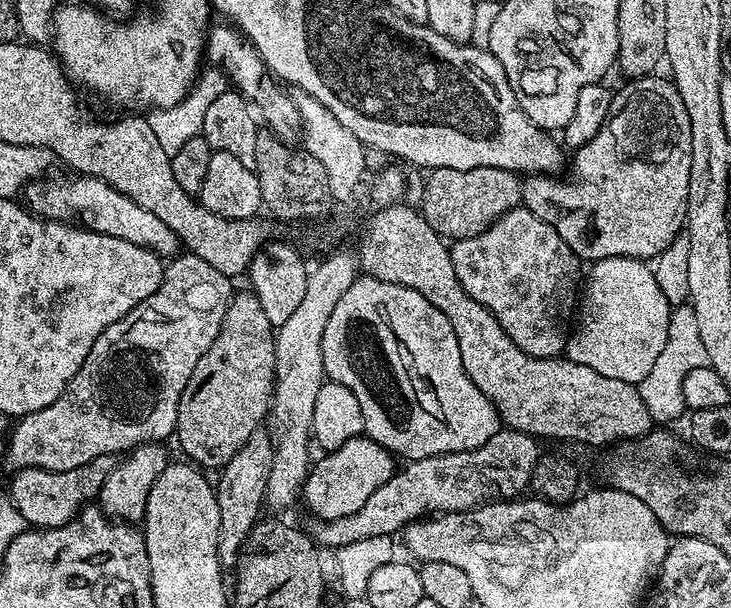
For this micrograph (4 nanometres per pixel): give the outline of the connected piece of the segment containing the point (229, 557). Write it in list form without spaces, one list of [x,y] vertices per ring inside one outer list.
[[[261,430],[249,438],[246,446],[234,454],[234,458],[230,458],[226,467],[219,469],[220,481],[217,479],[214,487],[218,502],[218,558],[221,569],[235,569],[252,527],[261,519],[260,507],[263,509],[266,504],[270,466],[275,453],[273,437]]]

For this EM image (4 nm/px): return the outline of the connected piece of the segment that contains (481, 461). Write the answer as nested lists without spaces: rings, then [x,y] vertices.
[[[501,427],[490,442],[469,452],[409,460],[393,472],[385,484],[378,486],[370,498],[366,498],[366,506],[362,506],[362,510],[337,520],[316,520],[310,535],[321,549],[335,550],[350,546],[350,542],[362,542],[362,538],[395,537],[413,520],[427,514],[467,512],[469,508],[478,508],[497,498],[519,497],[523,493],[520,491],[531,485],[532,471],[542,455],[540,444],[535,436]]]

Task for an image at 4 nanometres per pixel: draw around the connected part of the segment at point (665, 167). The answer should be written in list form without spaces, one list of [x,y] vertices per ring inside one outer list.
[[[660,74],[632,78],[627,83],[625,88],[617,87],[615,89],[610,102],[610,114],[606,114],[606,122],[602,122],[602,130],[598,134],[594,134],[594,138],[590,142],[586,142],[586,146],[575,149],[573,156],[576,157],[573,160],[571,157],[570,164],[576,167],[576,176],[580,180],[556,180],[560,178],[552,174],[528,174],[520,182],[520,198],[523,208],[530,210],[530,214],[534,214],[534,218],[542,218],[542,222],[554,226],[554,230],[558,230],[558,238],[562,238],[562,242],[566,242],[566,246],[570,246],[570,250],[574,250],[574,254],[581,262],[595,262],[602,258],[618,258],[619,256],[645,262],[655,261],[675,242],[677,236],[685,231],[688,223],[690,117],[686,114],[686,106],[682,106],[682,98],[678,94],[676,85],[672,83],[671,79],[664,77],[663,80]]]

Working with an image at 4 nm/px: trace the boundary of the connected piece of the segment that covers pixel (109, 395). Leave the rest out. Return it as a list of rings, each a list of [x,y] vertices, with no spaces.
[[[180,254],[175,258],[169,259],[158,290],[154,290],[154,294],[150,294],[150,298],[138,302],[138,306],[134,306],[130,310],[130,314],[126,314],[123,320],[111,324],[100,335],[98,342],[94,342],[94,346],[90,346],[90,354],[86,354],[86,362],[80,367],[78,374],[74,374],[74,378],[66,386],[66,390],[62,390],[62,394],[58,398],[54,398],[54,402],[50,402],[50,406],[21,416],[15,421],[14,427],[10,432],[12,441],[8,444],[8,460],[13,464],[13,469],[41,468],[42,470],[54,470],[55,472],[74,470],[74,466],[82,466],[99,456],[115,457],[117,455],[116,452],[127,454],[140,444],[167,441],[167,436],[169,439],[176,430],[178,402],[182,398],[182,390],[186,390],[186,382],[190,382],[190,374],[194,374],[194,366],[198,366],[198,358],[202,358],[202,354],[206,354],[206,350],[210,350],[210,345],[214,343],[214,338],[218,338],[218,330],[222,326],[222,318],[226,318],[226,306],[231,302],[234,295],[232,284],[233,281],[229,276],[214,270],[214,266],[210,266],[210,262],[202,262],[202,258],[197,256]]]

